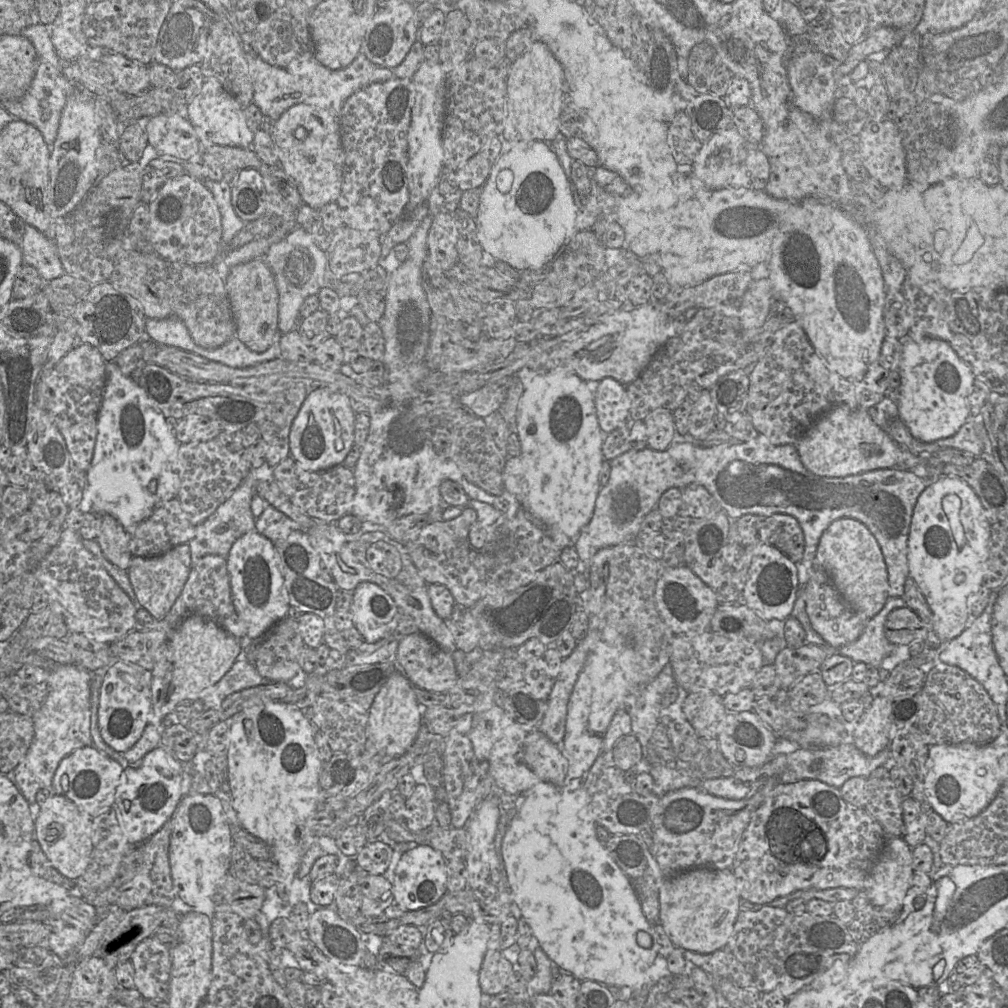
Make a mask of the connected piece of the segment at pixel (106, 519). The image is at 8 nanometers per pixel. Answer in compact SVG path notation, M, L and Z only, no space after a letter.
M112 515L99 517L97 542L105 557L122 570L128 570L134 555L130 551L130 535Z

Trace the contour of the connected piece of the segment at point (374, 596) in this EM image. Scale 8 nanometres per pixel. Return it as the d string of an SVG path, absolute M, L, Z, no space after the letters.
M361 582L352 593L352 622L367 643L385 638L400 615L393 598L372 582Z

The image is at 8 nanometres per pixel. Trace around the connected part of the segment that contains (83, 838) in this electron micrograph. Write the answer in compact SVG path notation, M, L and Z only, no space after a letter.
M53 794L40 805L34 820L34 839L51 865L64 877L75 881L87 869L93 850L92 818L66 797Z

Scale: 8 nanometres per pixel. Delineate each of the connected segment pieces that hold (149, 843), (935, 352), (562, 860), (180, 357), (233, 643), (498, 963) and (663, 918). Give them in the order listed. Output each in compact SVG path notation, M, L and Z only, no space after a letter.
M171 819L166 821L149 839L130 847L129 852L122 860L117 877L109 887L100 893L78 896L96 908L118 906L127 911L146 905L170 907L175 896L169 863L170 836Z
M932 337L907 338L903 342L899 373L901 394L897 404L898 413L915 439L931 443L952 437L969 419L968 396L974 385L974 375L970 365L959 358L948 342Z
M613 748L608 752L601 752L591 766L586 777L583 777L582 785L575 791L568 791L563 787L556 786L549 782L541 782L528 791L522 793L515 799L516 814L510 820L501 843L501 853L507 875L508 890L511 892L514 903L521 910L522 917L532 930L536 944L545 952L550 960L555 962L563 972L572 974L579 981L592 980L602 986L627 986L635 989L649 989L661 978L671 975L668 970L667 958L660 954L660 944L657 941L657 934L654 925L646 919L639 899L633 889L628 877L621 871L604 844L596 837L596 823L593 819L591 799L595 786L602 772L608 767L614 767Z
M158 344L154 362L142 363L130 377L146 393L155 410L170 421L192 414L203 415L217 421L223 432L228 433L234 433L249 424L256 424L264 440L264 459L274 468L290 456L290 429L307 396L306 387L296 379L304 377L303 363L278 357L246 368L232 368L177 347Z
M188 615L169 634L152 672L151 712L148 723L161 726L164 717L182 701L200 699L201 693L216 684L232 667L243 650L244 641L229 634L216 622L199 615Z
M487 949L479 971L482 993L496 995L507 992L512 973L513 966L500 949Z
M688 869L664 879L659 891L659 922L676 947L710 954L728 943L740 912L741 899L731 870Z

